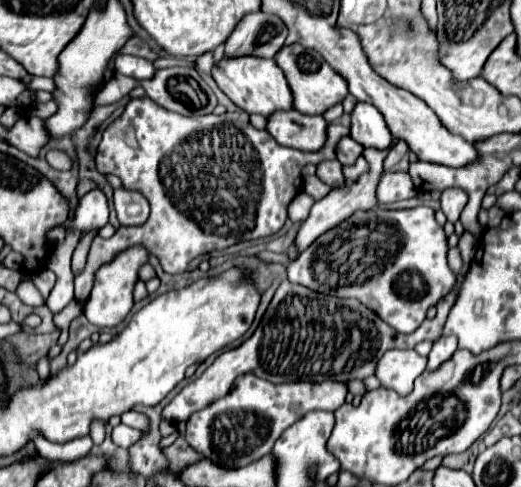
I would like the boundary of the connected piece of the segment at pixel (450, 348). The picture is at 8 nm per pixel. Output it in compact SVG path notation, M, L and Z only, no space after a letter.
M442 336L434 342L430 354L428 354L428 370L438 368L442 362L446 362L458 348L458 340L454 336Z

